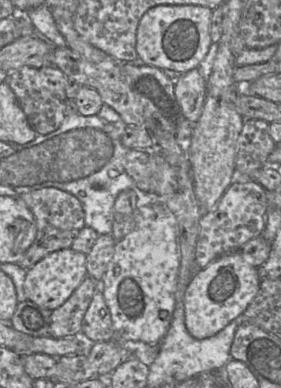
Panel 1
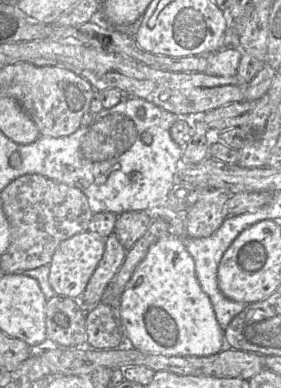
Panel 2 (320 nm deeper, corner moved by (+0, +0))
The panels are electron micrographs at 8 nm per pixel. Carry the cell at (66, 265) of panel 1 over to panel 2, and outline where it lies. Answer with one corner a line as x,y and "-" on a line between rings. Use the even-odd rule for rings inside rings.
88,230
62,241
49,264
49,283
58,296
79,299
105,250
105,238

